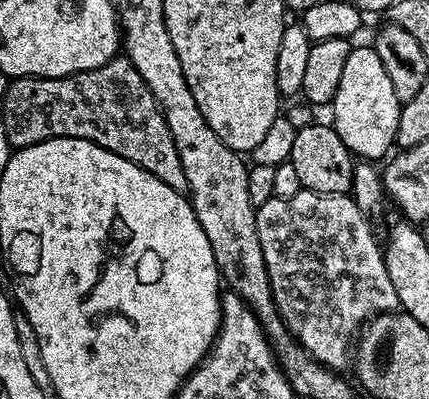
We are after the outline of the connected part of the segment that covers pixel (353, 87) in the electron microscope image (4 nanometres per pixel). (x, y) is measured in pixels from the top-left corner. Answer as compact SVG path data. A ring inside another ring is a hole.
M352 46L333 104L335 132L345 141L352 156L363 161L379 161L396 146L400 106L397 93L393 93L393 81L389 81L389 73L385 73L385 65L381 65L381 57L377 57L374 46Z

